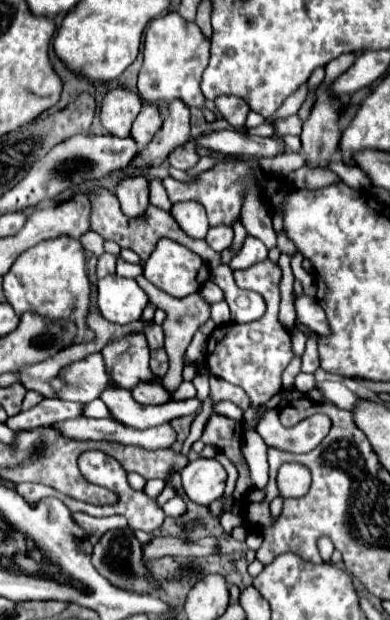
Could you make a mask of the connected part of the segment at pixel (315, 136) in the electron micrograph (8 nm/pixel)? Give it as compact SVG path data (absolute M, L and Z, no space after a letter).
M345 54L339 56L337 60L329 62L325 68L325 80L321 84L321 88L317 90L317 100L315 106L309 114L309 118L303 124L303 132L301 132L301 144L303 144L303 152L307 156L307 162L311 168L325 168L325 164L331 160L331 156L335 154L335 150L339 148L339 140L341 140L341 116L347 110L347 100L349 98L339 98L331 92L331 84L337 80L337 76L341 76L343 72L349 70L349 66L355 62L353 54Z

